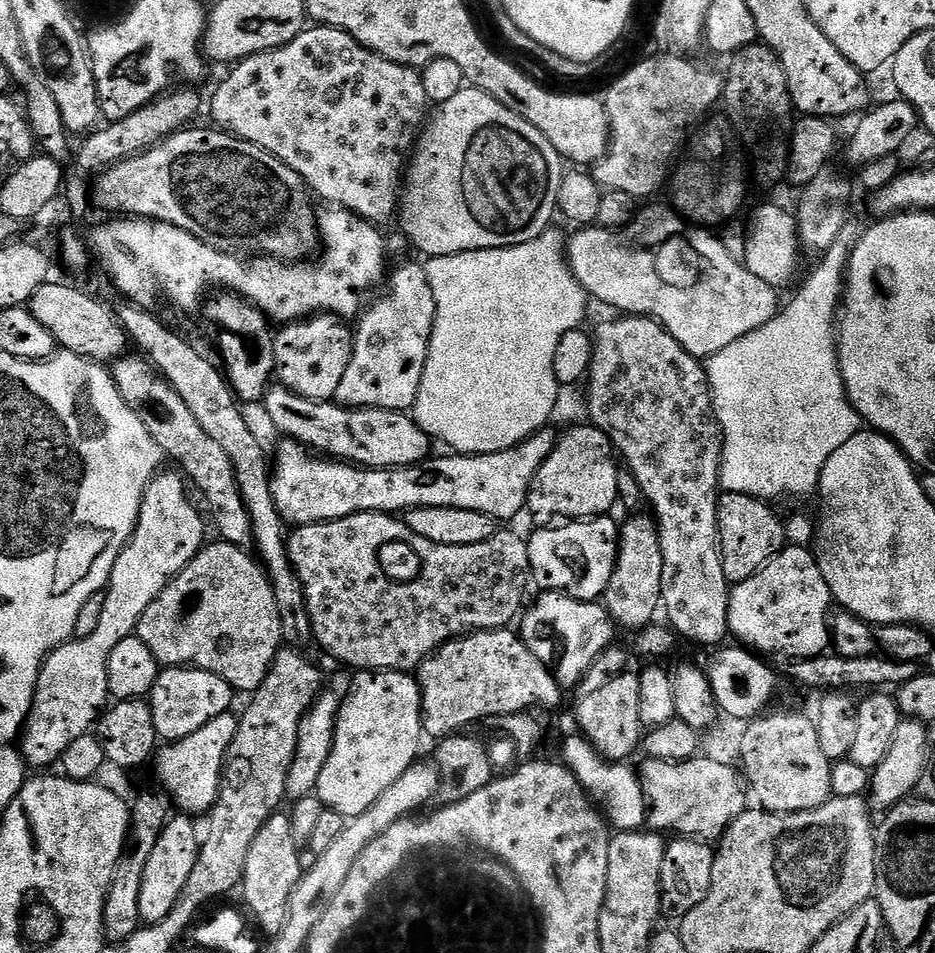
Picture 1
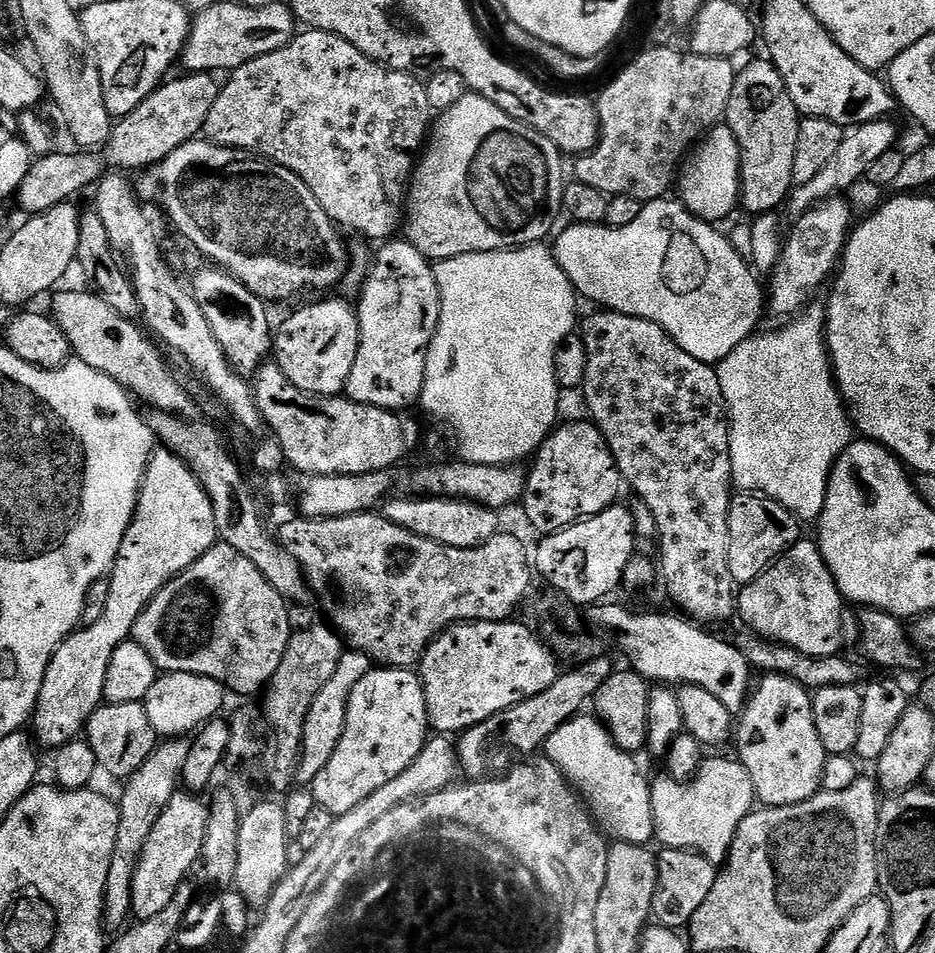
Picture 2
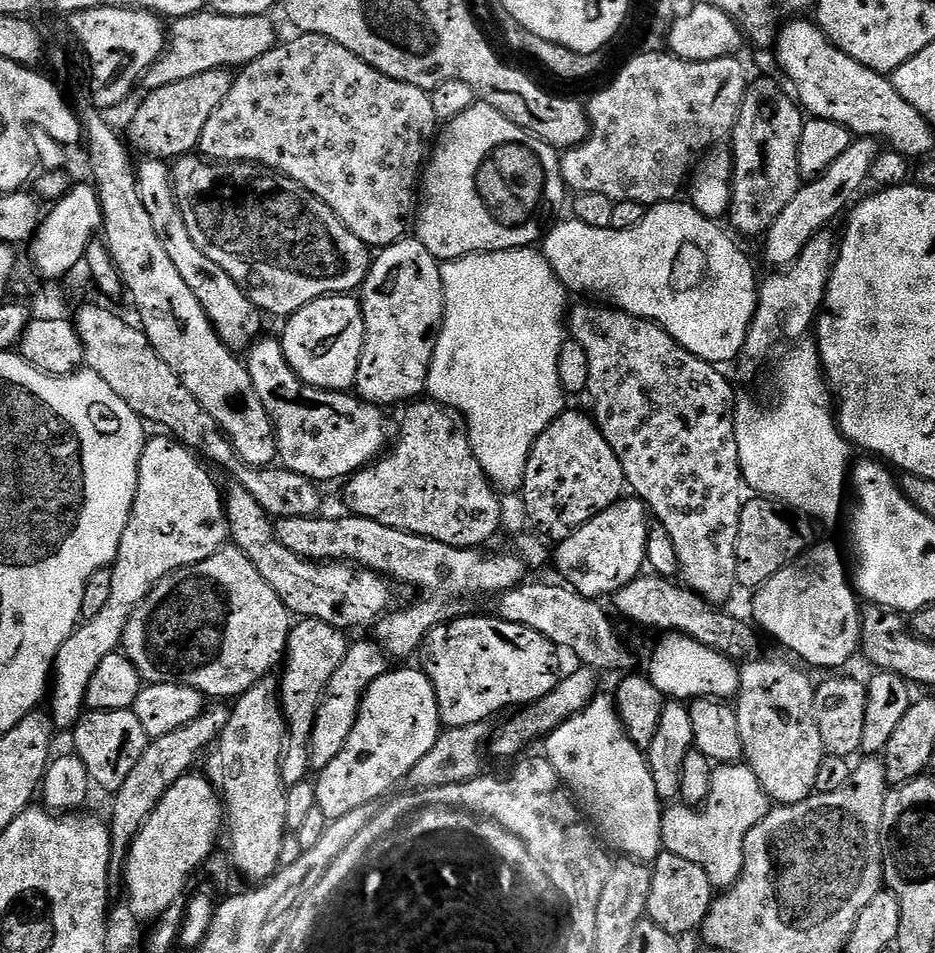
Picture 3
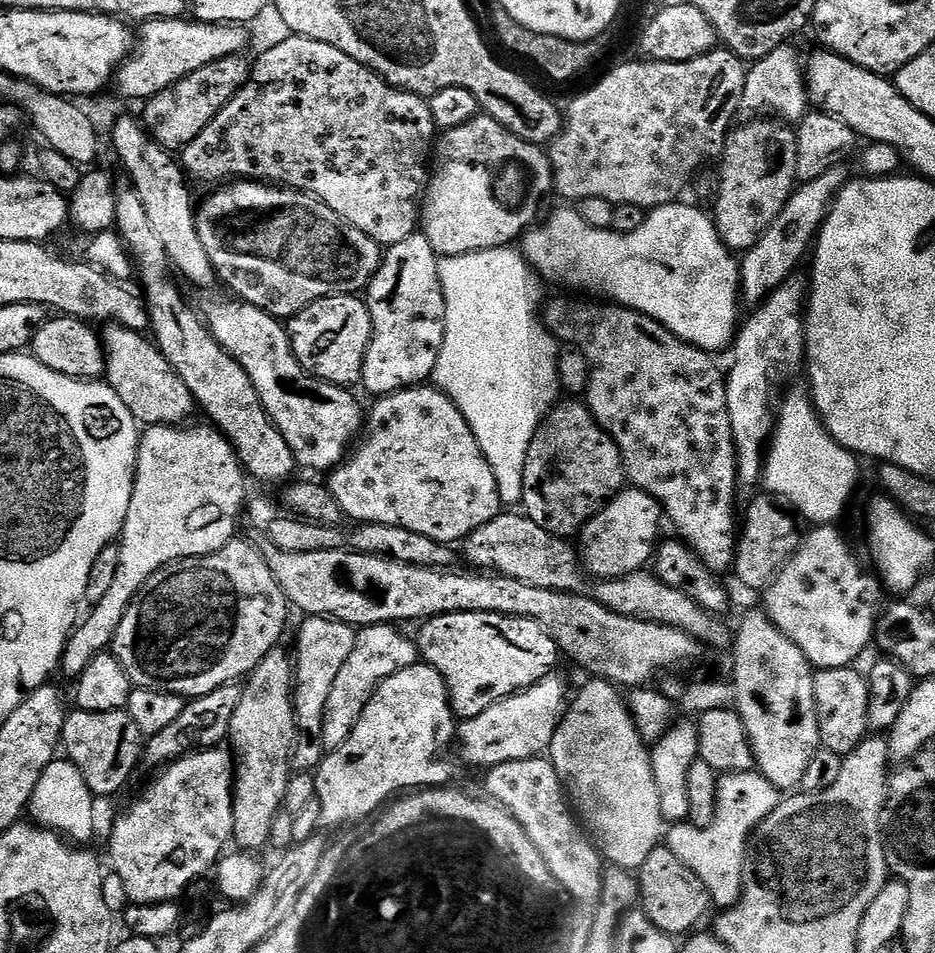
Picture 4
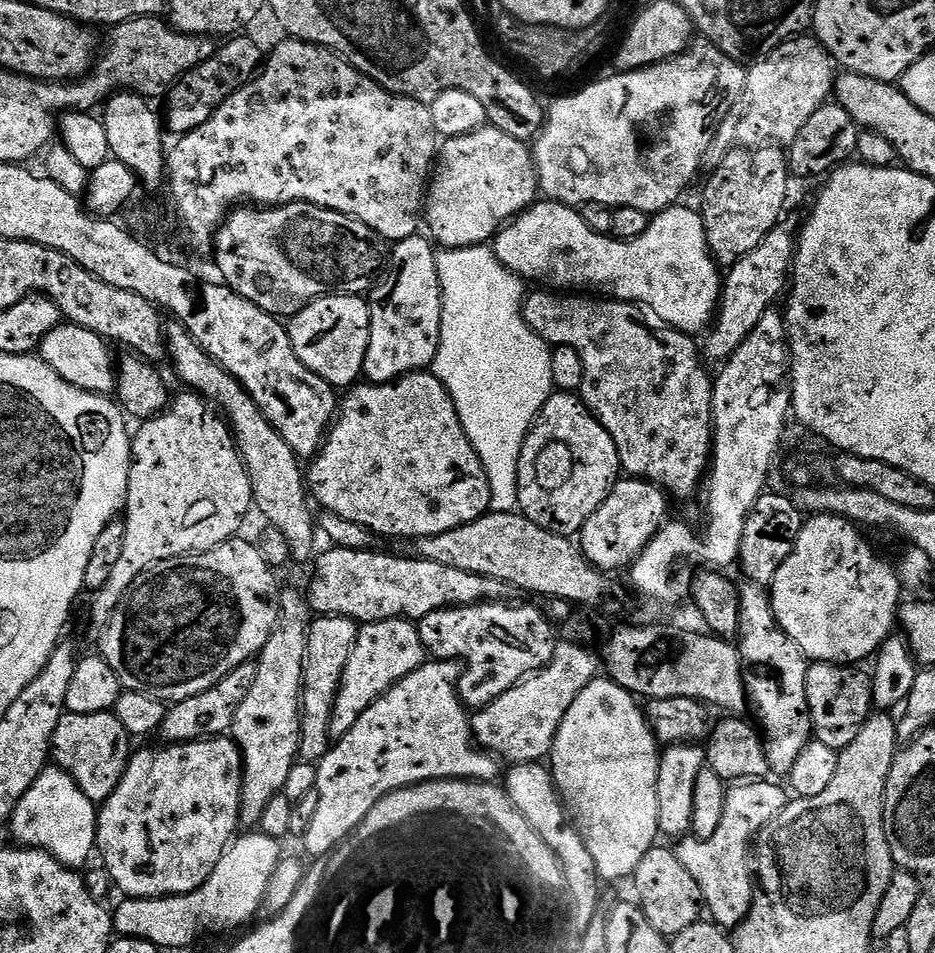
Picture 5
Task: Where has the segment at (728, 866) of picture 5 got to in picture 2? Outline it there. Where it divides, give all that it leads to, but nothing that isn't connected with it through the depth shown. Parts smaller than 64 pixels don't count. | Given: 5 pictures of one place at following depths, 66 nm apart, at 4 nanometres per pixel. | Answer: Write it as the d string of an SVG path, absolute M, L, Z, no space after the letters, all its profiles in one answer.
M716 756L713 760L705 759L692 779L685 782L673 780L667 774L661 775L661 780L653 779L652 790L652 831L655 843L664 848L681 848L687 852L700 852L717 866L723 865L728 859L728 851L732 848L734 834L738 826L754 810L757 803L754 782L750 782L750 774L746 774L746 766L742 766L739 759L723 760Z

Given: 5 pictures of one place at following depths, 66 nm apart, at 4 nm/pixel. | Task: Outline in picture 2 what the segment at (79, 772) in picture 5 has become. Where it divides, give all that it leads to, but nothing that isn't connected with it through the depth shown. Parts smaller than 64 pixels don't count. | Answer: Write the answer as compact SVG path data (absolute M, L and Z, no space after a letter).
M105 702L88 719L86 743L94 750L96 763L103 771L105 768L112 776L127 778L137 772L142 762L146 762L146 758L150 758L158 743L158 737L154 726L150 726L150 718L146 715L143 703L109 704Z

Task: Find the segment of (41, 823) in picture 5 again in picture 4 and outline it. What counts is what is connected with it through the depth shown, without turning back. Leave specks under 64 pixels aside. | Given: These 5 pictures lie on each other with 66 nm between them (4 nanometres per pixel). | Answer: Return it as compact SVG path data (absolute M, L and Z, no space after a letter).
M57 758L42 770L42 778L38 778L38 786L34 786L26 812L31 823L67 838L73 845L84 846L96 832L95 803L90 786L86 786L86 778L82 778L82 770L67 758Z

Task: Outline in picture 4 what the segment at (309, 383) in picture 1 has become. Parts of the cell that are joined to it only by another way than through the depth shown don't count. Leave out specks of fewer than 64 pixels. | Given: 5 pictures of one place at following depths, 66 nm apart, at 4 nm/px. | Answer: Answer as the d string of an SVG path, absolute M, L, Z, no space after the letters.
M359 295L327 296L316 300L291 317L286 327L298 362L311 376L341 386L352 386L359 381L364 355L372 340L368 305Z

